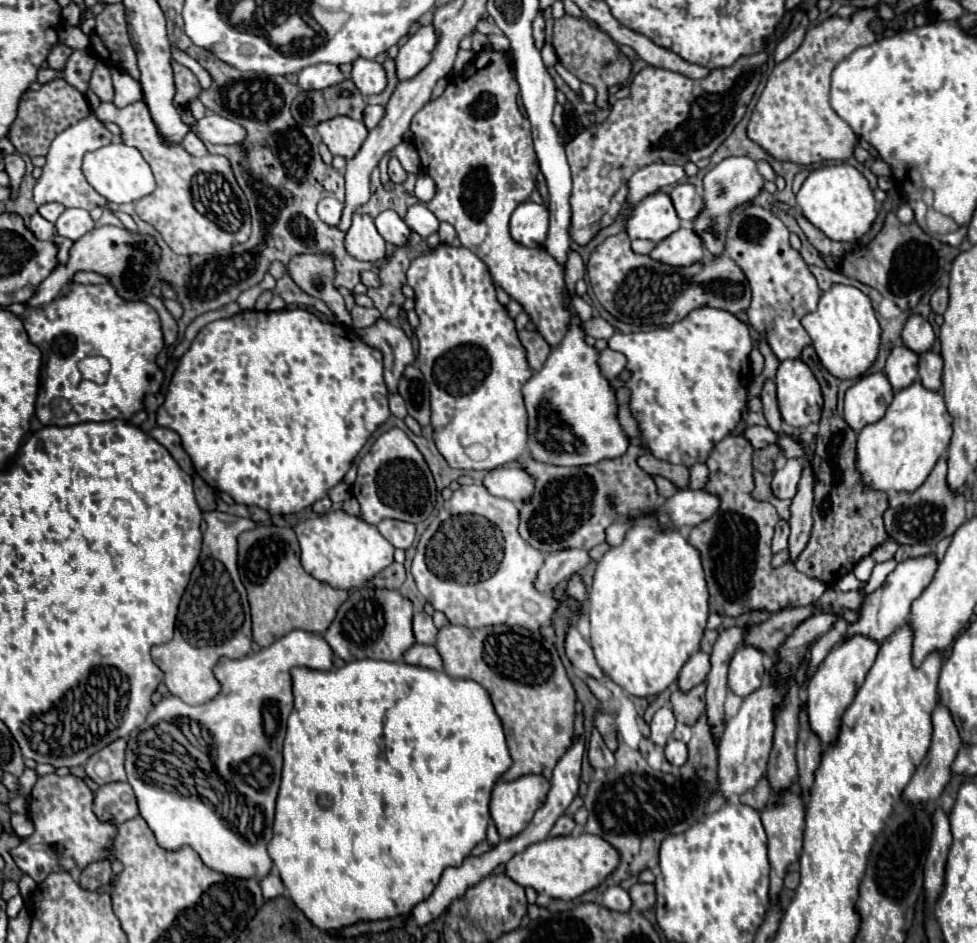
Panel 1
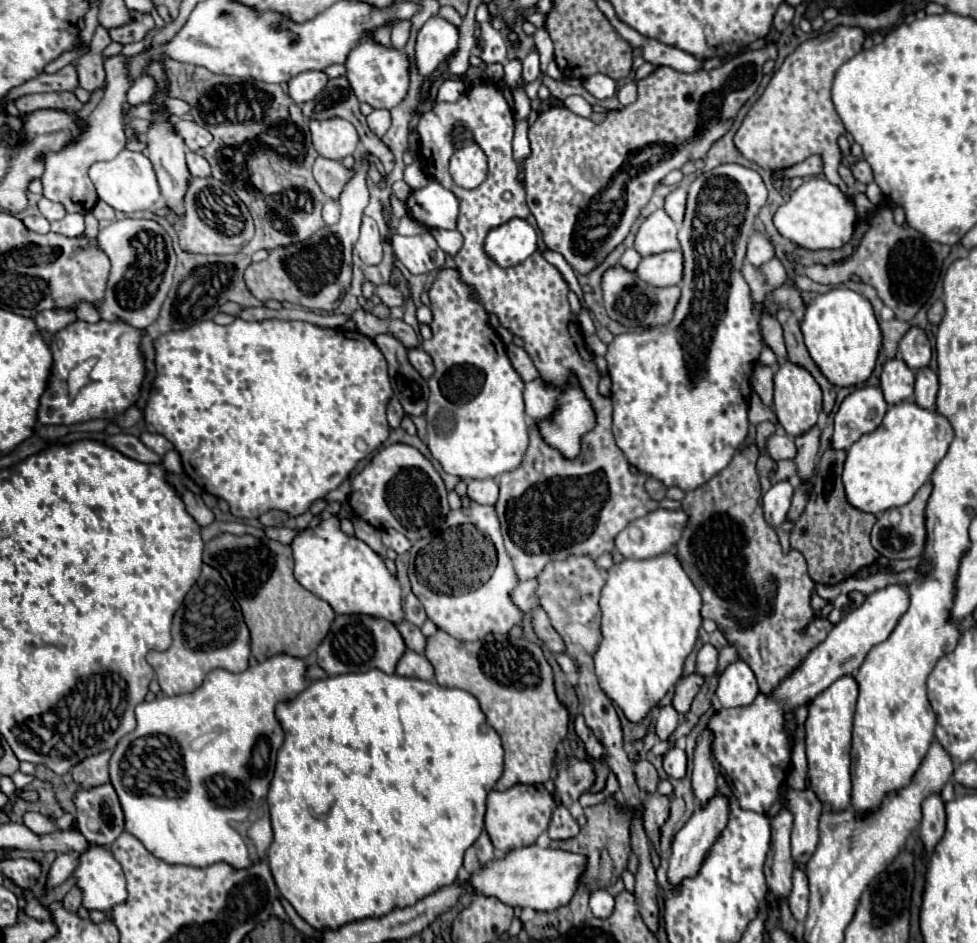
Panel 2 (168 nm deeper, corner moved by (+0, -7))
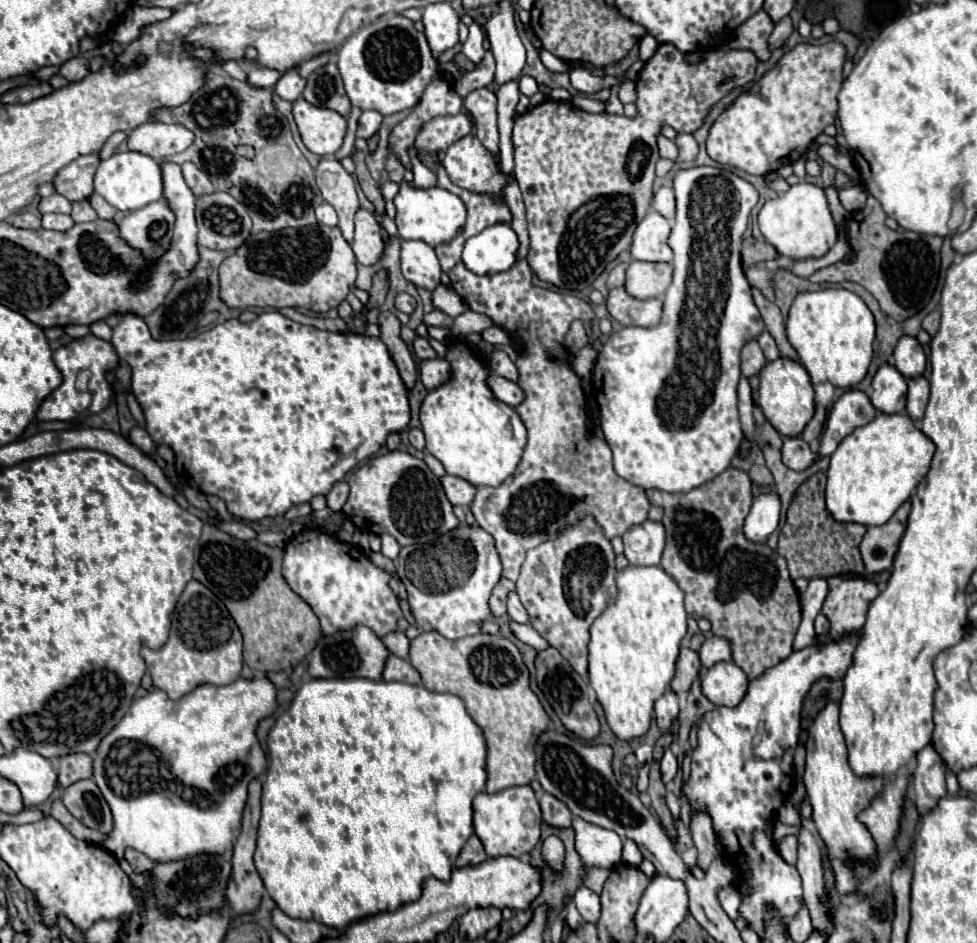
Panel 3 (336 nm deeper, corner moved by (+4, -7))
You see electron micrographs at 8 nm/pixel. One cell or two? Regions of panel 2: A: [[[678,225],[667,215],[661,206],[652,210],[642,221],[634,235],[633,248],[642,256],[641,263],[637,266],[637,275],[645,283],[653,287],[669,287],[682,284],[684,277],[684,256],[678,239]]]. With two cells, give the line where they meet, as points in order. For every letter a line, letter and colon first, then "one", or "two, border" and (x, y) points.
A: two, border (679, 250), (665, 250), (642, 257)

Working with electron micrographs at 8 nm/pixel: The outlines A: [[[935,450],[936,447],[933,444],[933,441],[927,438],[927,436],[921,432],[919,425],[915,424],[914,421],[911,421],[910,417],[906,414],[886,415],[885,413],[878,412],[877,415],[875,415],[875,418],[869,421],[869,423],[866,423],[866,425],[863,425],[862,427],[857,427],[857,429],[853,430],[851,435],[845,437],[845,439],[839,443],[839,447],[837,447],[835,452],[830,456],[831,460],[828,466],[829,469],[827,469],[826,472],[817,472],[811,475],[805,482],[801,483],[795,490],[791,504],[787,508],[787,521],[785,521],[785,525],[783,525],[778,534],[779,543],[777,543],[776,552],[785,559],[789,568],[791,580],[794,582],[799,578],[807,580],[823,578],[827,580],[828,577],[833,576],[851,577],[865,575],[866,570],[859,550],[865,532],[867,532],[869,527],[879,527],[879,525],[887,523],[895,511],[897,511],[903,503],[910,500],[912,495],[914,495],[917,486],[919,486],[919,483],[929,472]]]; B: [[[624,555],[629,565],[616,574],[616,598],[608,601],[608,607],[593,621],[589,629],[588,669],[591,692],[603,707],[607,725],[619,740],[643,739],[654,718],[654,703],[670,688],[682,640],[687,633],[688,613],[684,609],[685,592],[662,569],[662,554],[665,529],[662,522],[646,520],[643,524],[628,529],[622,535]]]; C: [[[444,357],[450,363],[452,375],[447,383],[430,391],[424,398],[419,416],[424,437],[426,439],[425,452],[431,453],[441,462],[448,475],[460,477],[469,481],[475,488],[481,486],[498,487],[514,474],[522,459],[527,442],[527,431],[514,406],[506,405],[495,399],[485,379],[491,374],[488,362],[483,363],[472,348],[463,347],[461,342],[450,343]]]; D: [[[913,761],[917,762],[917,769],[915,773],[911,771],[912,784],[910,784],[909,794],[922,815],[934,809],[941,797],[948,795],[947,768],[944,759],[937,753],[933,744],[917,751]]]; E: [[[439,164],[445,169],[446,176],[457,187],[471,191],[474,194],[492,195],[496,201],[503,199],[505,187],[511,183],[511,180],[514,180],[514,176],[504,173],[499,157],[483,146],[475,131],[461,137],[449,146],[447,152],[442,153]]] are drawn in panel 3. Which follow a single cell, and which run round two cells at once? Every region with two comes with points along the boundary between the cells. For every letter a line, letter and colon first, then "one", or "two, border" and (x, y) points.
A: two, border (826, 472), (824, 484), (824, 504), (826, 510), (838, 522), (856, 522), (867, 528)
B: two, border (629, 564), (644, 565), (659, 566)
C: one
D: one
E: one

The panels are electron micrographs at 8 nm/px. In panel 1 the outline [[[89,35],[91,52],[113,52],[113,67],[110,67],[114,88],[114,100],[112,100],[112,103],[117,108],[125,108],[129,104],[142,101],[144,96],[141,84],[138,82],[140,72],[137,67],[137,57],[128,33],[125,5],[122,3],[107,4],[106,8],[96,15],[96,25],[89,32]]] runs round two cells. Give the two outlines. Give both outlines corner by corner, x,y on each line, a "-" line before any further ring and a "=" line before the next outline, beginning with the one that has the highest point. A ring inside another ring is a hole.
107,4
96,15
96,25
89,35
91,52
113,52
113,67
126,69
133,79
139,80
140,72
128,33
125,5
=
110,67
114,88
114,100
112,103
117,108
125,108
129,104
144,99
141,84
126,72
126,69

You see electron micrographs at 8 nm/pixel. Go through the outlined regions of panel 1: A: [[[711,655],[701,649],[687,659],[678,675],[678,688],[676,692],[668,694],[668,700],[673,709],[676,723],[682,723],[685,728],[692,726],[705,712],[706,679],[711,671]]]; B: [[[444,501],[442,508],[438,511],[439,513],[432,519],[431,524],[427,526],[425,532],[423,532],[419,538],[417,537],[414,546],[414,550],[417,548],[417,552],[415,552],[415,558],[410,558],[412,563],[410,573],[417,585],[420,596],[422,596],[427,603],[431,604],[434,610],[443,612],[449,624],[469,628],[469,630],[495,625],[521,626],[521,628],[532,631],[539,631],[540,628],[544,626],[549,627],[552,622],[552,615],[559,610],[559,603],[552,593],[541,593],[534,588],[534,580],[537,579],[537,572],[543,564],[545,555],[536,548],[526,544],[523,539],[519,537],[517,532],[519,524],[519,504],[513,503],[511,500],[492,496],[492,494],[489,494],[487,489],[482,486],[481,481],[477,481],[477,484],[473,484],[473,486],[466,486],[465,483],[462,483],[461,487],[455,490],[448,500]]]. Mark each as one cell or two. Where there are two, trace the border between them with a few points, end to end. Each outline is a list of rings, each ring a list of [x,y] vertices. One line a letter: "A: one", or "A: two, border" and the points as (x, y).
A: two, border (705, 683), (697, 683), (687, 691), (679, 689)
B: one

